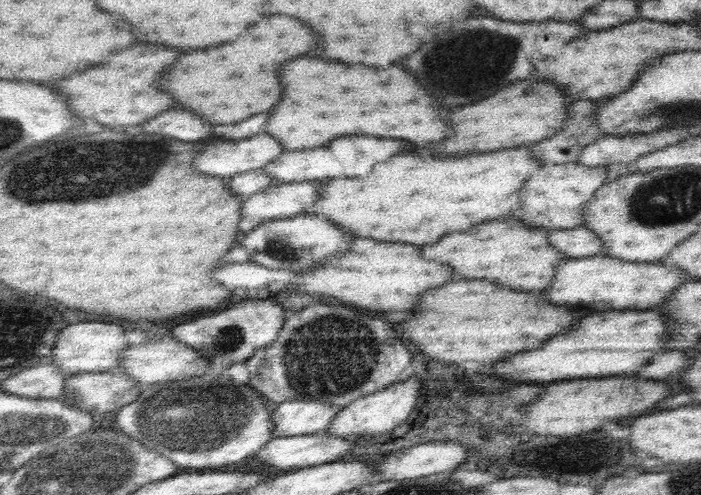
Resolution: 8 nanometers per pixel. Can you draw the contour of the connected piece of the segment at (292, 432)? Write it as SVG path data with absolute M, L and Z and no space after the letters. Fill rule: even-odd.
M319 400L286 401L272 406L270 419L274 423L274 436L291 437L316 434L326 430L334 416L342 410Z

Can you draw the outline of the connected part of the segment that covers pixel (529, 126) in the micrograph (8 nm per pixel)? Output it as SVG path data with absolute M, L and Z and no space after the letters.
M530 76L522 82L502 88L490 98L450 112L448 120L454 124L454 130L444 142L432 144L432 150L436 154L466 154L534 145L552 138L566 126L568 106L572 106L573 101L552 81Z

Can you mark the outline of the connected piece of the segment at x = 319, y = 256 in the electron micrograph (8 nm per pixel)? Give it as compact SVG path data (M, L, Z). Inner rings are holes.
M301 214L293 218L266 222L248 233L242 233L238 245L247 250L252 262L267 268L288 268L288 270L304 270L320 266L326 258L332 258L340 252L348 252L348 248L357 240L347 230L333 224L328 218L319 218L310 214Z

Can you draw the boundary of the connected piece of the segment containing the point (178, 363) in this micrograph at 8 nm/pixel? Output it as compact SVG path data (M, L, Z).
M165 336L164 340L158 340L158 342L138 344L138 346L130 345L122 353L124 356L120 360L120 366L114 368L113 372L122 373L122 375L134 379L143 386L191 379L206 373L206 370L210 368L210 361L202 353L198 353L198 350L192 349L184 342L175 340L172 336Z

